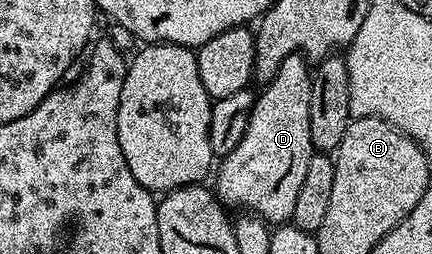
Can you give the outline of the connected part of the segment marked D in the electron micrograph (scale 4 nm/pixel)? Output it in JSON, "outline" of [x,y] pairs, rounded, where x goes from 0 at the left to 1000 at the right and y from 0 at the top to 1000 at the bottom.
{"outline":[[[678,213],[653,240],[634,311],[604,343],[606,370],[602,354],[590,382],[588,421],[574,457],[574,504],[556,567],[546,567],[537,598],[521,606],[500,654],[500,697],[491,732],[516,811],[553,811],[553,831],[593,843],[618,882],[671,874],[685,768],[694,760],[704,693],[713,677],[713,630],[722,630],[731,598],[722,567],[722,504],[713,504],[713,406],[722,394],[720,287],[720,248],[697,213]]]}

